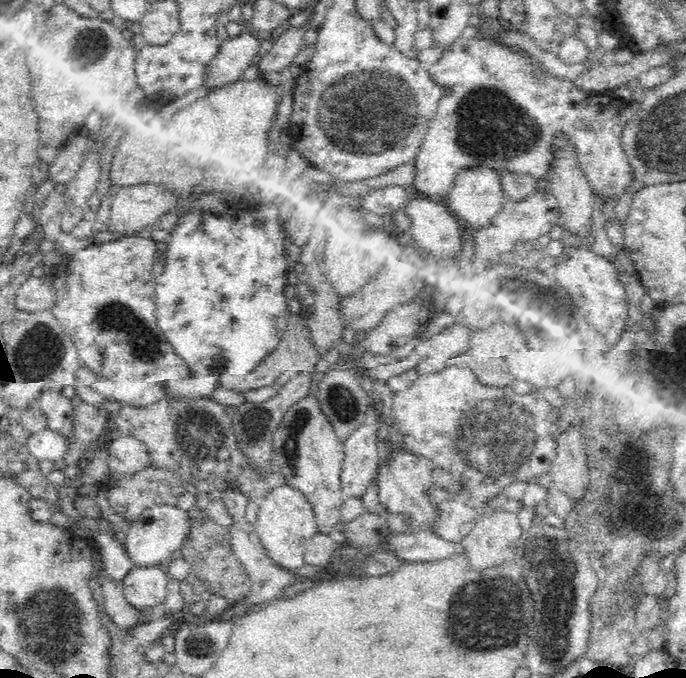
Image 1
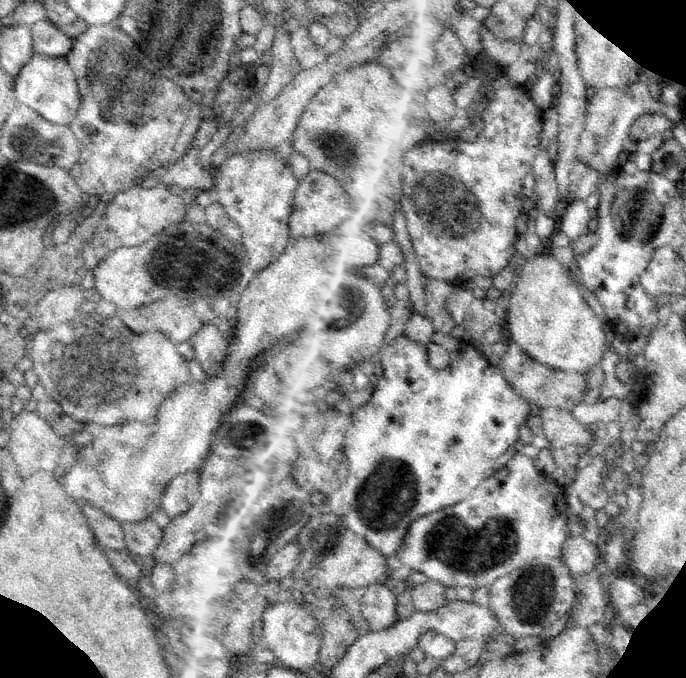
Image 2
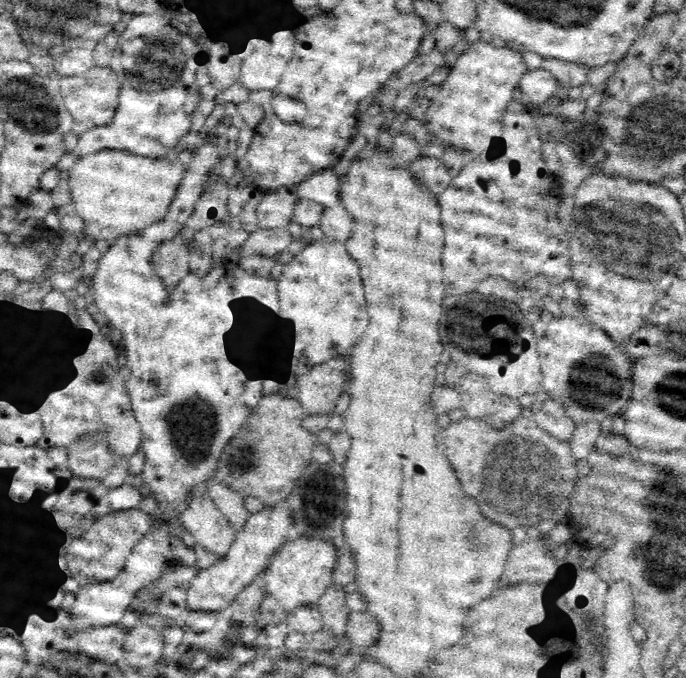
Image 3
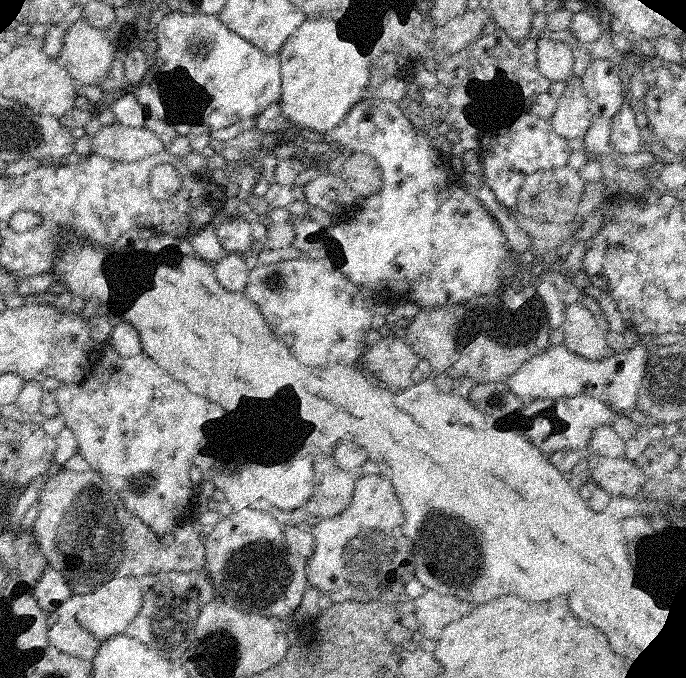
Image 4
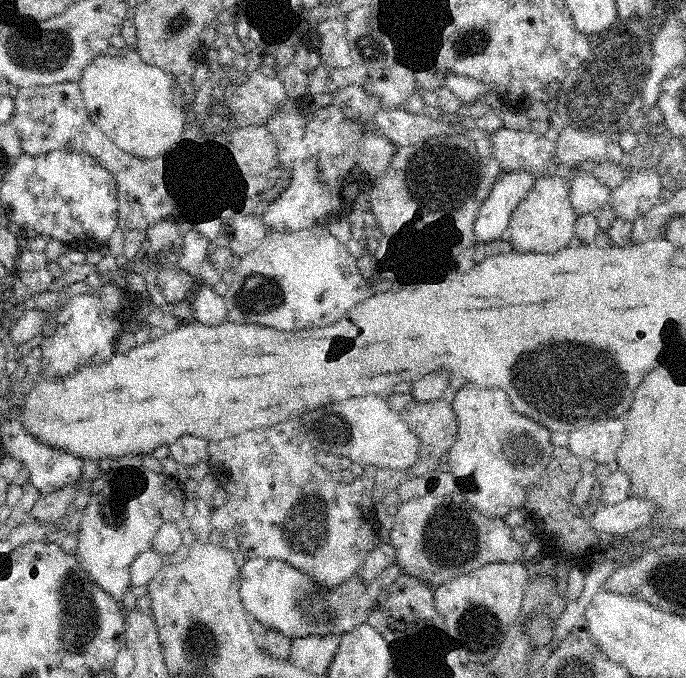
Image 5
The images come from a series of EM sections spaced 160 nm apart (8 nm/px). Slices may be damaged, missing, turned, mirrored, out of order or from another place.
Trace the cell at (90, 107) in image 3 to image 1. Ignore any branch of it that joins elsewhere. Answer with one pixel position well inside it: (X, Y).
(160, 21)

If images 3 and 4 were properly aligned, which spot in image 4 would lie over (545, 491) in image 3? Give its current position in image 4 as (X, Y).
(377, 583)

